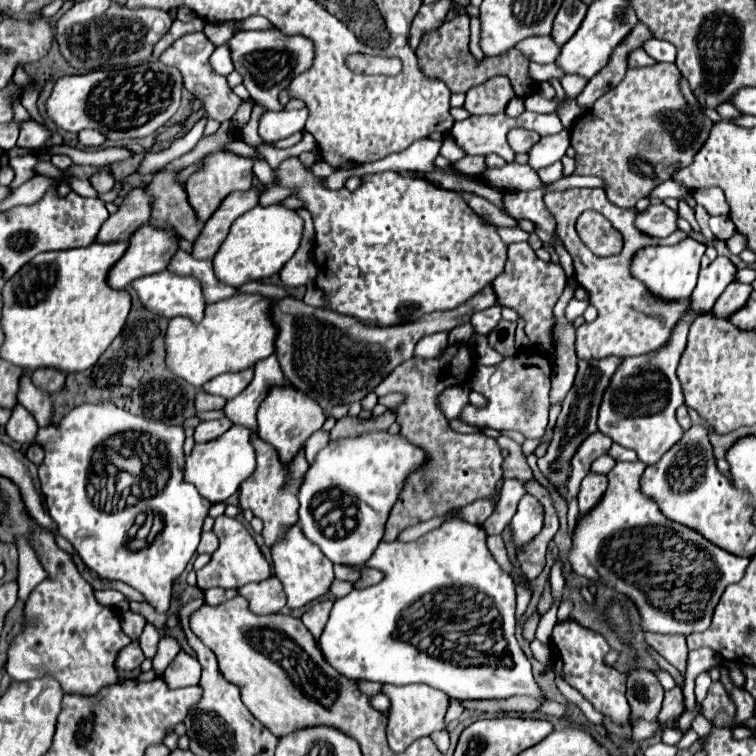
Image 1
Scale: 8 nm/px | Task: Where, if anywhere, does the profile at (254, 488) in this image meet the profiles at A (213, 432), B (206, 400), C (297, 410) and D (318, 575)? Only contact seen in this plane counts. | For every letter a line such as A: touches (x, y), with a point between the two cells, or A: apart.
A: apart
B: apart
C: touches (276, 451)
D: touches (284, 535)

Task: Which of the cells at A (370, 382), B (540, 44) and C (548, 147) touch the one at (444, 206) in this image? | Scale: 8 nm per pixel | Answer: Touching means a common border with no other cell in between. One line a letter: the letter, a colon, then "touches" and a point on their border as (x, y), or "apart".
A: touches (404, 321)
B: apart
C: apart

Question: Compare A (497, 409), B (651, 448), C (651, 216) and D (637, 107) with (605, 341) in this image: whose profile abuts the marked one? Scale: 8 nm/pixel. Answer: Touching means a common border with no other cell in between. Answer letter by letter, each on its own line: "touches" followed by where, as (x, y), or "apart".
A: apart
B: touches (660, 347)
C: touches (649, 235)
D: touches (624, 207)

